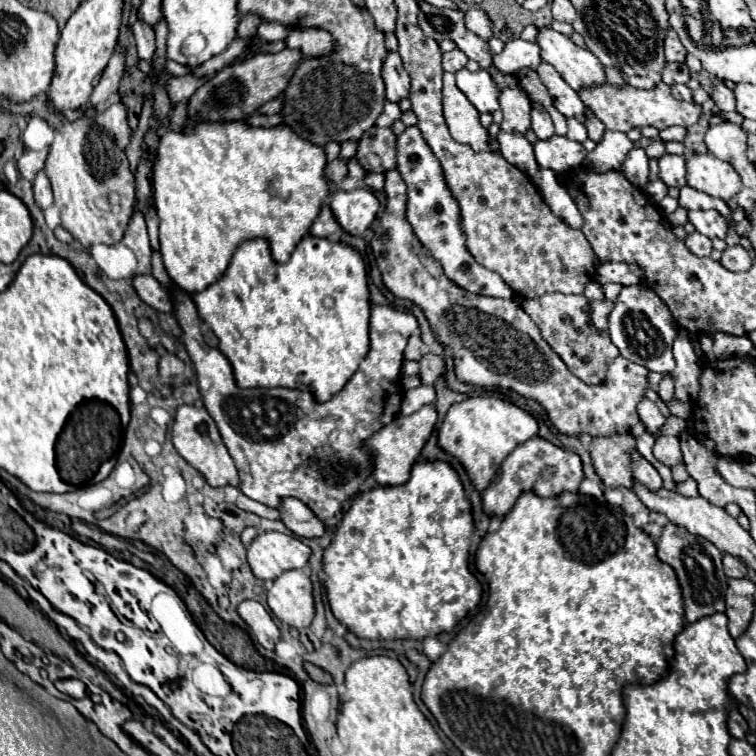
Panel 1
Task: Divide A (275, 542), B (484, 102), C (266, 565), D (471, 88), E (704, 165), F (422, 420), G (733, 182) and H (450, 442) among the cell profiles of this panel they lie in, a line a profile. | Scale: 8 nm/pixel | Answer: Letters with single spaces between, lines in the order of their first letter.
A C
B D
E G
F
H

